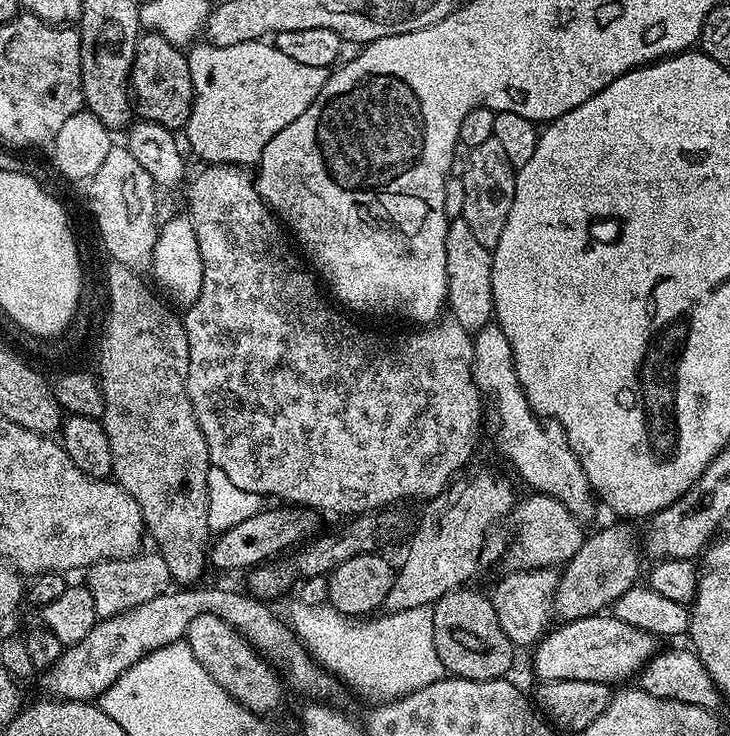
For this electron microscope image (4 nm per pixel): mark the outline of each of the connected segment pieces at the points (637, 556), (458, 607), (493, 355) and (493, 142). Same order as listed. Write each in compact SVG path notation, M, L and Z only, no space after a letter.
M616 522L620 524L608 524L605 528L600 528L596 533L585 535L582 546L578 550L578 554L574 554L574 558L570 558L567 564L563 565L562 571L559 573L560 581L556 587L556 603L554 612L561 621L577 620L578 618L586 618L587 616L595 616L603 613L605 610L611 609L618 602L618 598L622 598L622 594L626 594L626 590L637 587L639 578L642 576L642 568L640 572L641 553L632 543L637 543L638 532L631 528L631 523Z
M461 586L436 601L431 609L434 614L434 647L438 650L438 658L442 658L442 666L447 675L461 676L463 680L499 680L509 675L512 659L518 652L510 638L506 638L506 630L502 630L498 614L494 614L491 595L484 593L483 596L475 592L472 586Z
M495 322L475 333L472 341L472 380L480 389L481 397L492 399L492 412L496 415L496 444L501 454L512 463L513 470L532 487L533 493L562 502L562 506L566 506L576 520L588 522L595 514L597 504L590 478L586 478L586 470L582 470L582 462L568 445L558 421L537 416L530 406L514 370L510 342Z
M493 136L482 146L472 149L470 158L463 165L462 179L465 184L465 206L462 219L477 242L493 249L498 246L498 238L502 238L502 230L506 227L506 218L510 218L510 206L514 206L514 186L516 185L516 169L498 138Z

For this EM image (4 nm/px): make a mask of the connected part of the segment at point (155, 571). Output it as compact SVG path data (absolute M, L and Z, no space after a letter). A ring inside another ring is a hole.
M145 551L143 554L123 556L121 560L100 560L87 569L86 586L94 598L94 610L97 617L105 618L134 610L144 602L158 598L173 587L174 581L170 570L166 570L166 562L159 552ZM145 555L145 556L144 556Z

